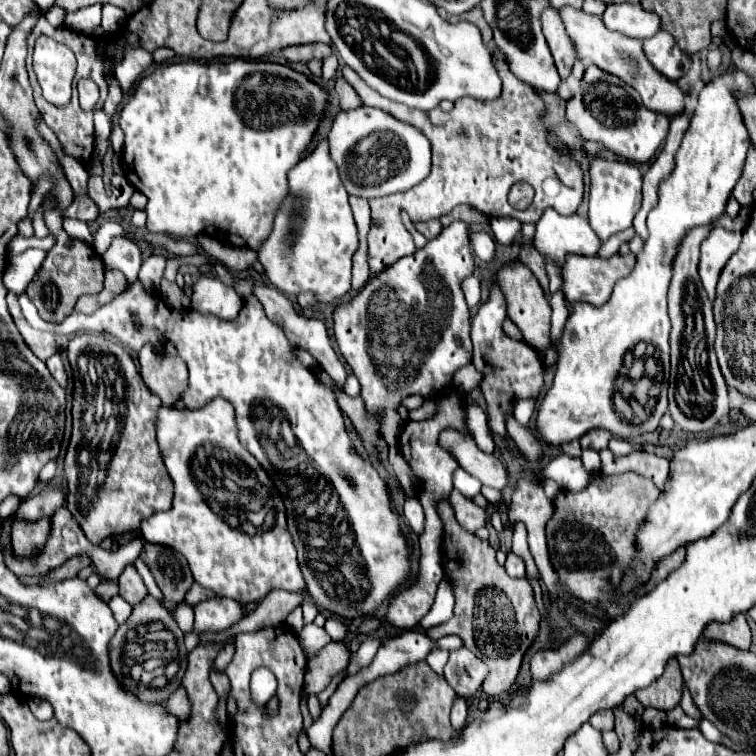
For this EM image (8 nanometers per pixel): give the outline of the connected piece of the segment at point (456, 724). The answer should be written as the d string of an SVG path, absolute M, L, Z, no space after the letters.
M458 697L454 701L454 707L452 707L452 727L454 731L460 731L464 727L464 721L466 721L466 699L464 697Z

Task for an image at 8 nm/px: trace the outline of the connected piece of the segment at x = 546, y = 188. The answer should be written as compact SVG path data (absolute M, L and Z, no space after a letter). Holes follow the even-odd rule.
M492 51L494 66L502 77L502 95L496 101L480 101L472 97L460 97L454 101L450 113L444 111L418 111L408 109L396 101L380 97L356 71L348 65L342 67L344 79L358 91L364 105L380 107L400 121L406 121L420 129L432 145L432 171L416 187L394 193L388 197L372 199L372 227L368 233L368 263L374 273L392 265L404 255L414 253L414 241L408 227L400 219L400 211L406 211L410 221L438 219L450 213L456 205L470 205L488 217L516 217L522 223L536 223L546 207L556 209L560 215L572 215L584 197L584 179L578 162L562 151L548 145L540 115L544 103L534 87L520 81L508 69L502 53ZM516 181L526 181L534 187L536 195L528 209L518 211L508 203L508 191Z

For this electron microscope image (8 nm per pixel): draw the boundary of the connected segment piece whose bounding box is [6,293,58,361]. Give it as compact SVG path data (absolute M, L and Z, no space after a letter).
M8 293L6 295L6 301L8 301L8 311L10 311L14 323L16 323L18 331L20 331L20 335L24 337L26 345L32 349L32 353L38 359L42 359L42 361L46 361L48 357L52 357L58 351L56 341L54 341L54 335L52 333L38 331L38 329L32 329L32 325L28 325L26 317L20 311L20 305L18 305L18 299L16 299L14 293Z

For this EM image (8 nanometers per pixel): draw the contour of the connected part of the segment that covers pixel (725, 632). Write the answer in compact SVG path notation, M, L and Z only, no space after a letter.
M744 615L732 617L728 623L712 623L708 629L704 629L704 637L710 641L724 641L730 643L738 649L748 649L750 647L750 627Z

